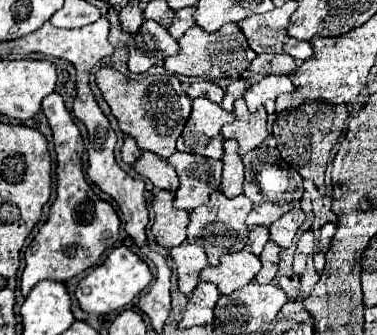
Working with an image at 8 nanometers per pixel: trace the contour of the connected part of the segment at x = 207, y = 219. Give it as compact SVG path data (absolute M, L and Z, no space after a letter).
M214 191L210 195L208 205L196 207L190 213L190 223L188 223L188 243L200 245L206 251L206 257L212 265L218 263L220 255L224 253L234 253L244 249L246 239L248 239L248 227L246 227L246 215L252 209L252 201L246 195L238 195L234 199L228 199L222 195L222 191Z

